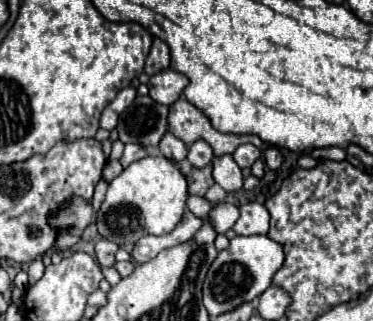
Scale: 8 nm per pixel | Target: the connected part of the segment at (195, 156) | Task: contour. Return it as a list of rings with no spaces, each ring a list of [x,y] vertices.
[[[196,141],[188,147],[188,157],[186,159],[190,161],[192,167],[202,169],[212,161],[212,157],[214,157],[212,147],[208,147],[208,143],[204,143],[204,141]]]

